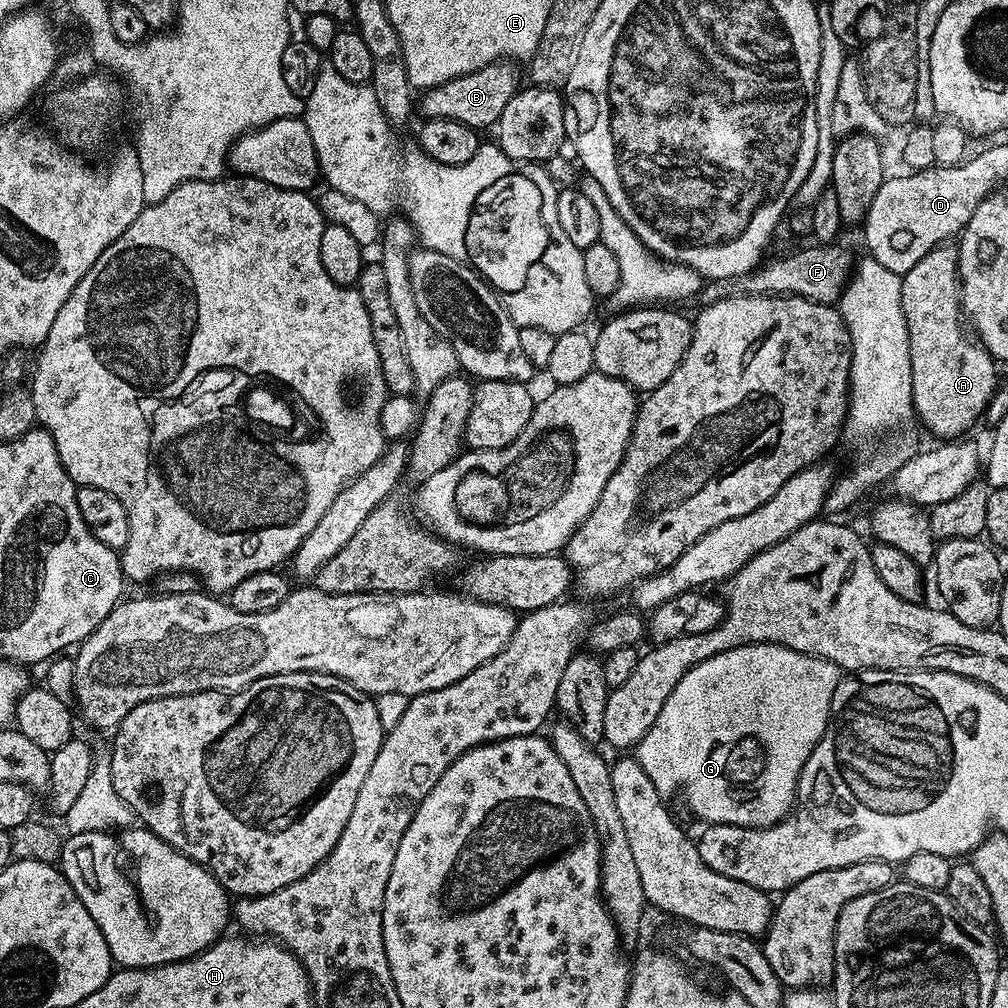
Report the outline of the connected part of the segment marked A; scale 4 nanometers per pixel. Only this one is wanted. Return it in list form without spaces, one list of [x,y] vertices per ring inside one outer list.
[[[941,246],[930,250],[926,258],[918,258],[913,268],[903,273],[902,314],[906,318],[906,334],[910,340],[910,382],[912,383],[912,412],[932,436],[952,442],[963,437],[976,424],[976,419],[988,408],[996,392],[997,361],[981,346],[980,341],[966,331],[960,306],[960,271],[956,248]]]

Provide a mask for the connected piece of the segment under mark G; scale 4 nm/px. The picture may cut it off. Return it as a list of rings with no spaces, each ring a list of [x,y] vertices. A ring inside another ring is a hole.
[[[747,644],[741,648],[735,648],[729,652],[718,654],[698,666],[694,666],[674,686],[670,698],[666,698],[666,706],[662,706],[662,714],[650,726],[650,730],[634,749],[634,757],[641,764],[647,777],[654,782],[654,787],[663,798],[676,796],[681,792],[688,808],[709,824],[733,824],[743,828],[769,828],[771,824],[777,824],[792,811],[792,805],[796,803],[796,784],[804,769],[804,764],[810,758],[810,754],[818,746],[818,742],[824,737],[824,731],[828,729],[828,721],[832,718],[832,699],[834,690],[842,679],[842,670],[834,662],[823,660],[817,656],[807,656],[798,650],[783,648],[777,644]]]

